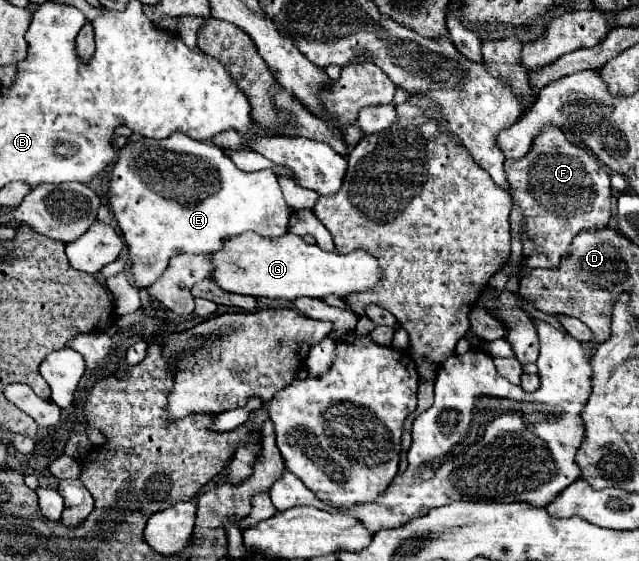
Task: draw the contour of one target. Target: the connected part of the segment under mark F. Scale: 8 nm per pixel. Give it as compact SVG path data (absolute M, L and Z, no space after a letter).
M542 129L524 159L504 163L512 201L524 213L524 257L518 279L526 269L558 267L572 239L584 229L602 229L610 221L610 175L584 147L566 139L562 129Z

